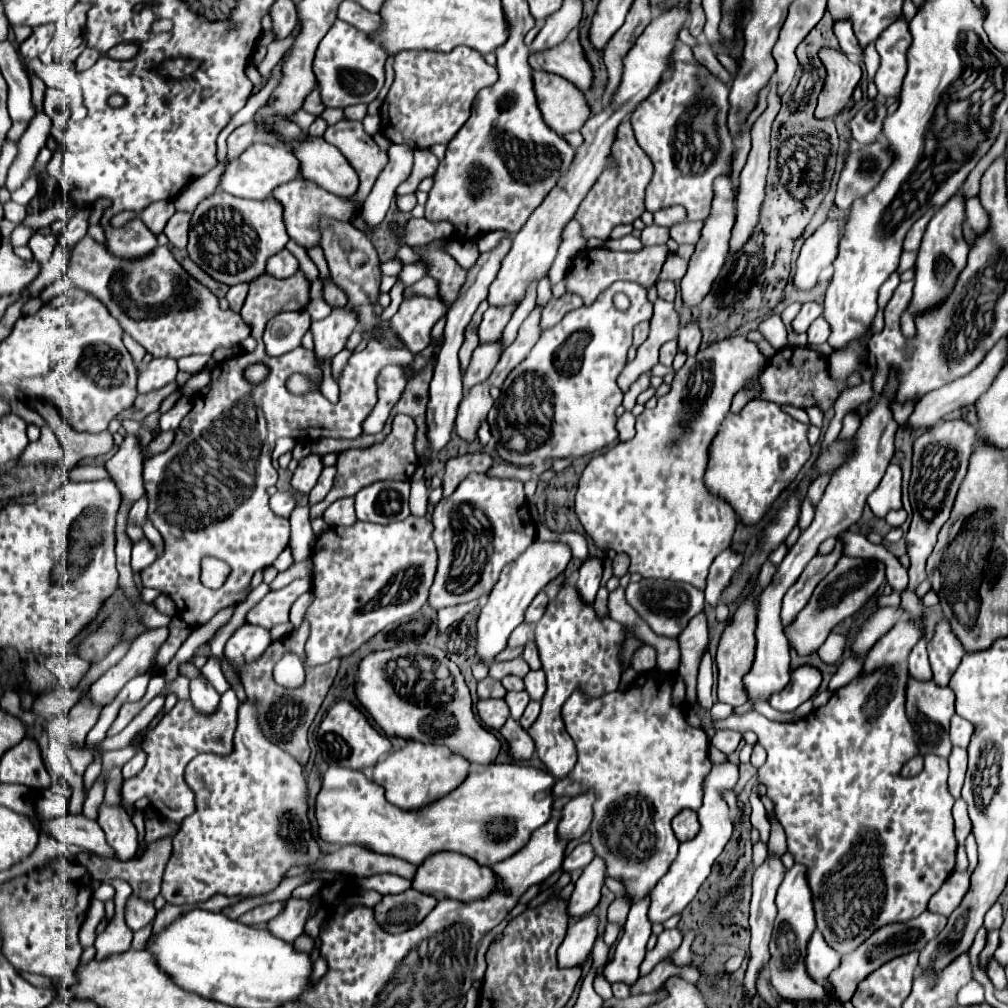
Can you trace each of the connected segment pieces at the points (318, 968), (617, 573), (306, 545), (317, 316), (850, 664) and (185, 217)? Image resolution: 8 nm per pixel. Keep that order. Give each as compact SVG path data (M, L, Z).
M319 956L313 964L313 971L310 976L311 983L317 983L317 981L327 972L327 969L327 961L325 961L324 957Z
M615 555L613 559L613 577L621 579L629 569L629 557L627 555Z
M295 507L291 513L291 551L295 561L303 561L311 555L311 541L315 533L309 521L309 507Z
M311 300L306 311L309 313L313 322L327 317L331 313L331 307L324 300Z
M853 657L843 660L838 666L837 673L831 677L829 689L831 689L831 691L837 691L839 687L847 685L851 679L857 677L863 667L862 662L861 659L855 659Z
M175 213L175 215L167 221L167 225L165 225L165 229L163 229L163 233L165 233L167 239L169 239L169 243L171 243L173 247L177 247L177 249L185 249L185 245L187 245L189 217L191 217L191 213Z

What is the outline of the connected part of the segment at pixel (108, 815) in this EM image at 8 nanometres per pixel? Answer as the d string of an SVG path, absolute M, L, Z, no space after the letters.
M105 801L99 805L97 823L107 835L107 843L115 849L119 861L133 859L139 847L137 829L131 817L125 813L121 805L107 805Z

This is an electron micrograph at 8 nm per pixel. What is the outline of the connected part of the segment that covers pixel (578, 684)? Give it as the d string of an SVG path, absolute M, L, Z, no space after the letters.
M565 585L557 597L549 601L545 615L535 625L535 643L539 647L543 671L547 675L547 691L541 699L539 719L529 729L529 735L535 743L537 757L555 779L569 775L577 763L575 743L565 731L561 707L577 689L591 693L591 697L601 697L605 693L617 691L621 681L621 665L617 659L621 639L623 627L619 627L619 623L611 617L599 621L595 617L595 609L591 605L585 605L571 585Z

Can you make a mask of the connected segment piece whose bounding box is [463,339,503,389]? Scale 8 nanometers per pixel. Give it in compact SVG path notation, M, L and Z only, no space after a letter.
M497 339L493 343L481 343L475 351L473 351L473 359L469 369L463 375L463 387L469 389L481 381L485 381L489 377L489 373L493 371L493 367L497 365L499 357L503 351L503 341Z

